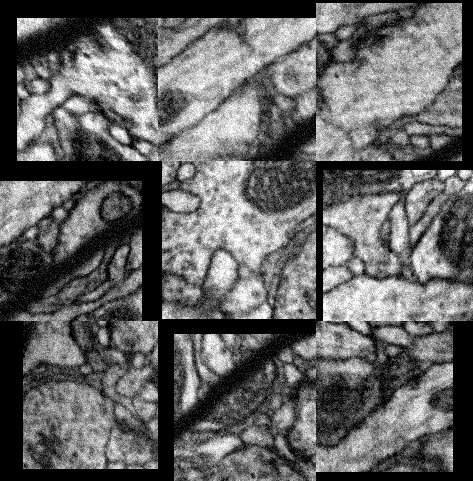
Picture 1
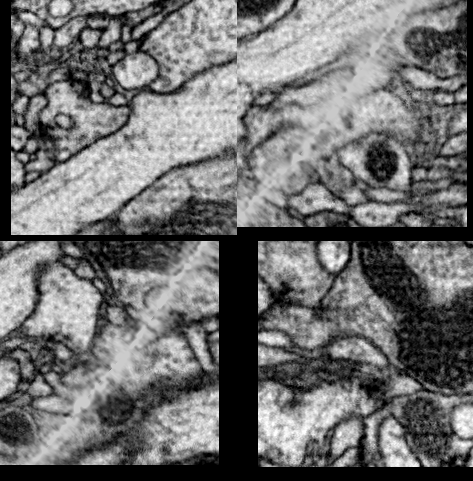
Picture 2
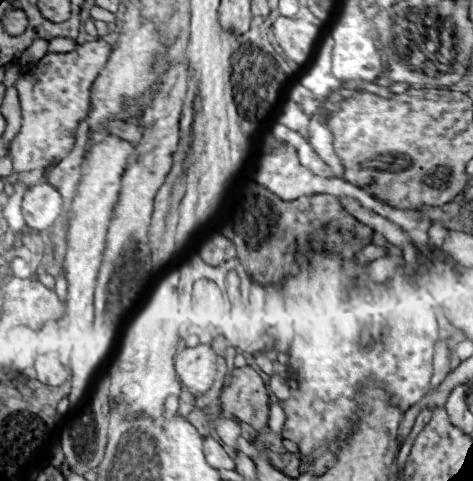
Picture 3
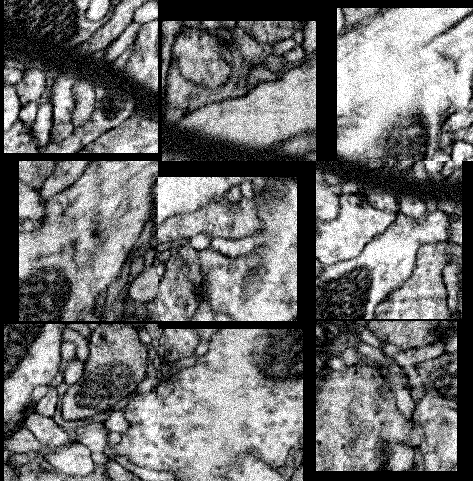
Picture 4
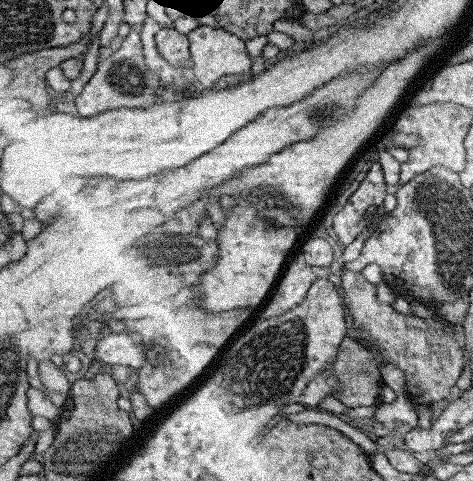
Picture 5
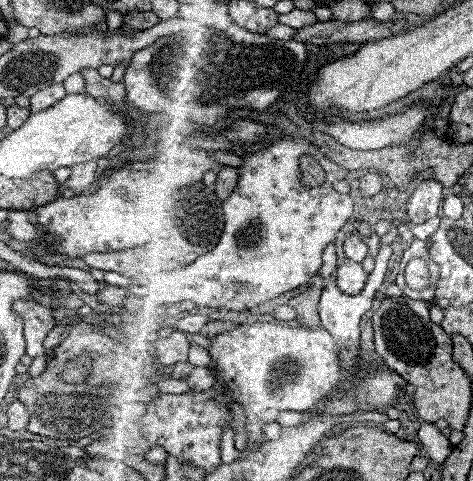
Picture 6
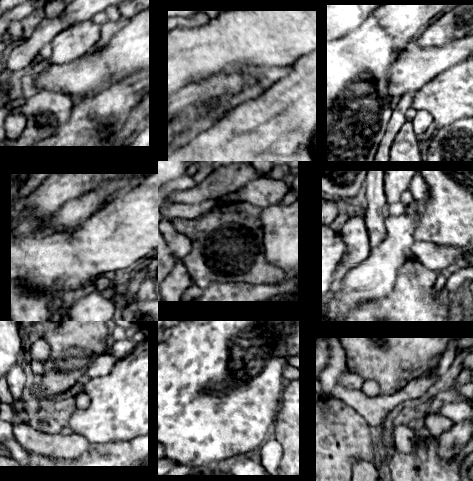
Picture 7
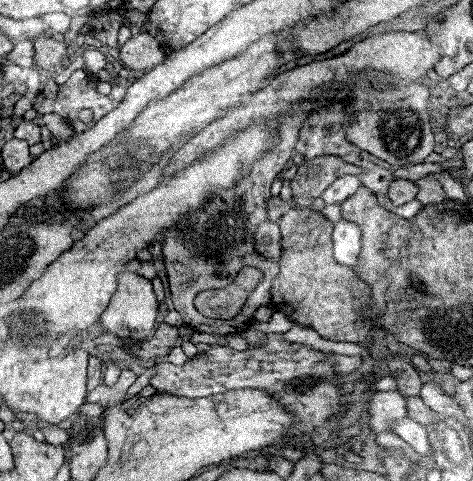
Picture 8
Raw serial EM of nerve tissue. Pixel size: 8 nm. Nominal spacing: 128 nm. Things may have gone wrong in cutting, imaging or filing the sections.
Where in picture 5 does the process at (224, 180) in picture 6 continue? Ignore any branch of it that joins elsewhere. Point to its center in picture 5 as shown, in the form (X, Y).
(209, 233)

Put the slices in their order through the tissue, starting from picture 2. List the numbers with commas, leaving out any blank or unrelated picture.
2, 8, 3, 7, 4, 5, 1, 6

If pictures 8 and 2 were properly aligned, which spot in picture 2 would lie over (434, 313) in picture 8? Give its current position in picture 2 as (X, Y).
(419, 332)

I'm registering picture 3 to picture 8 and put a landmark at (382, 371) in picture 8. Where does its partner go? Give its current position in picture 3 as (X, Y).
(398, 264)

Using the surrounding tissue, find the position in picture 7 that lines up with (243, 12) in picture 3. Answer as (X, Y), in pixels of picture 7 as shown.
(387, 82)

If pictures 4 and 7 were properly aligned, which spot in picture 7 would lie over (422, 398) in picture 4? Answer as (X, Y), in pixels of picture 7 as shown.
(393, 432)

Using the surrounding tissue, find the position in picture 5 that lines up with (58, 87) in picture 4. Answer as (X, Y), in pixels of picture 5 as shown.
(13, 174)

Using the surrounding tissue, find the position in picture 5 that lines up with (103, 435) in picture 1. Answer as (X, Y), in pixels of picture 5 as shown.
(368, 478)

